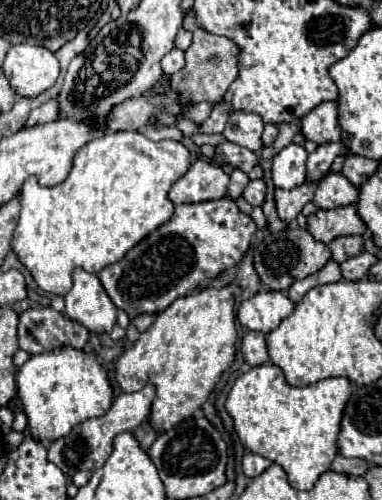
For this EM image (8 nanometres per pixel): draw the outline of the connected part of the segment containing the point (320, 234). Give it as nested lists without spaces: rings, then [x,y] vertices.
[[[356,205],[330,211],[320,209],[308,217],[308,233],[320,243],[330,243],[340,235],[362,235],[364,231],[366,225],[356,213]]]

